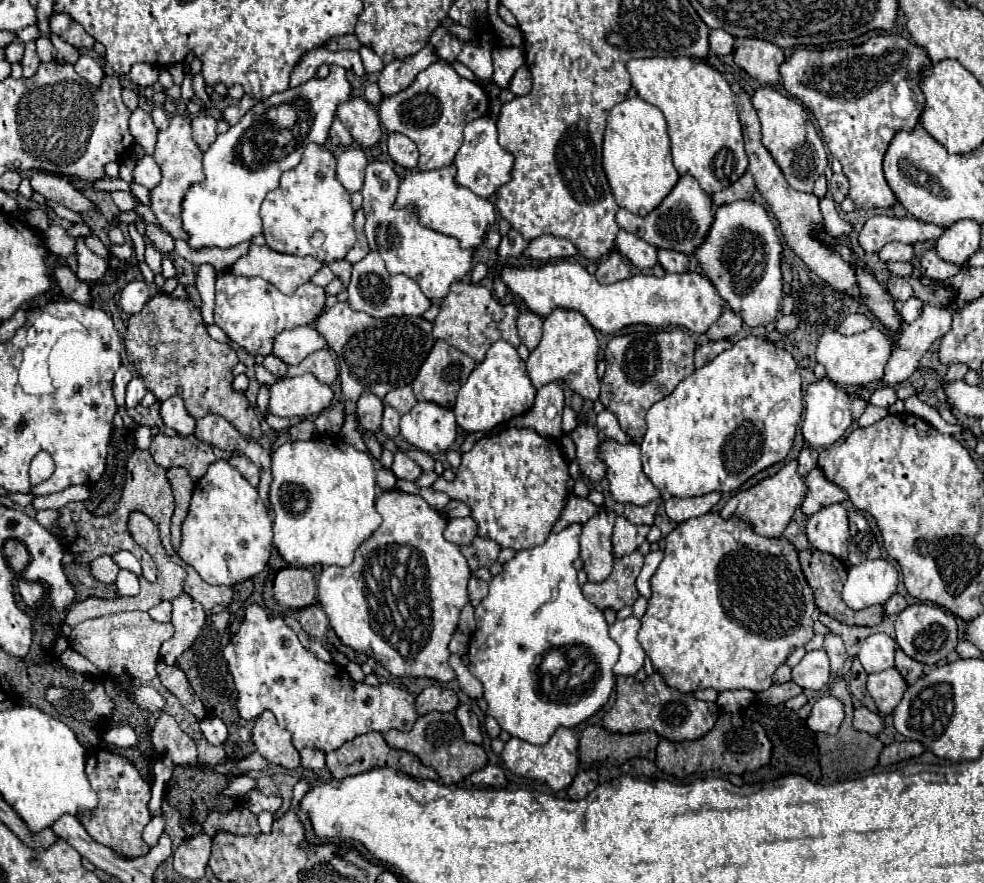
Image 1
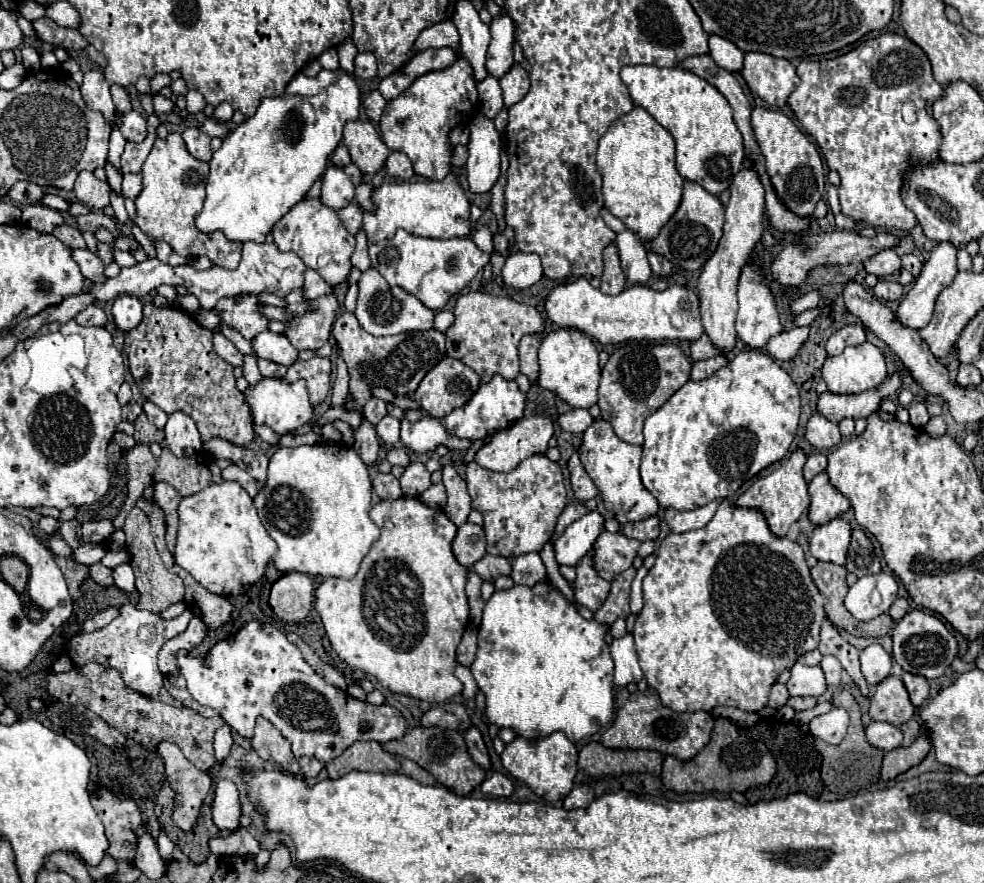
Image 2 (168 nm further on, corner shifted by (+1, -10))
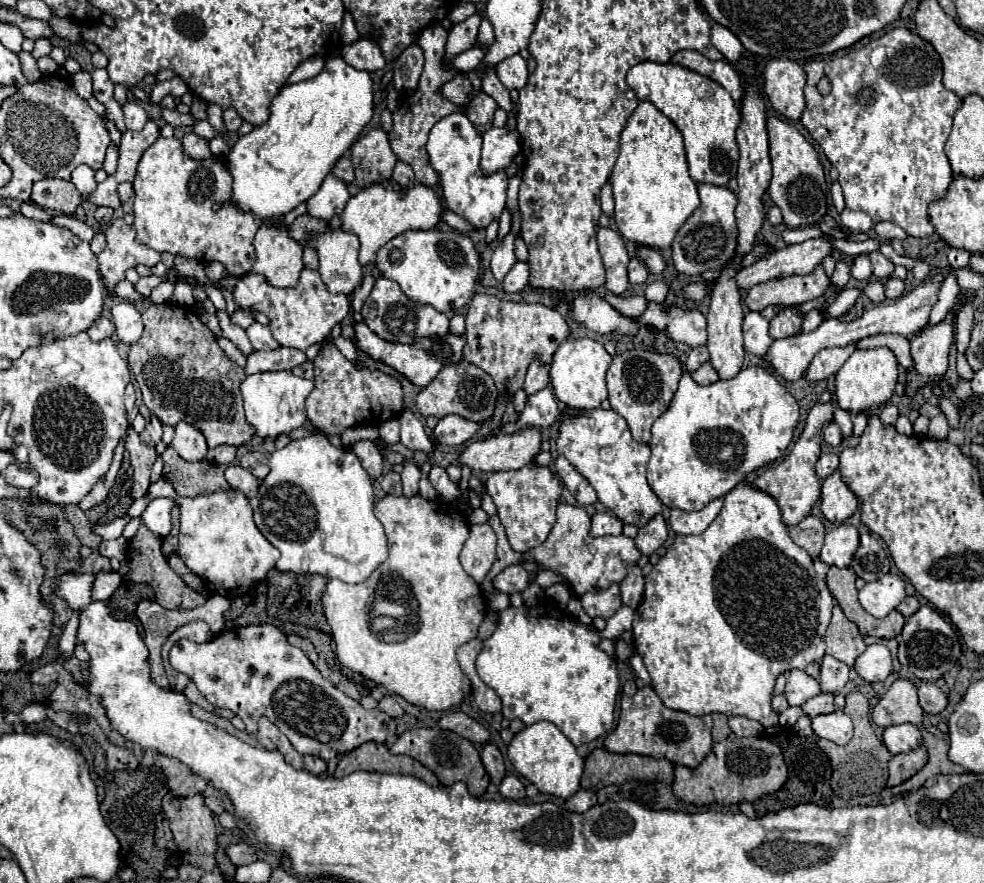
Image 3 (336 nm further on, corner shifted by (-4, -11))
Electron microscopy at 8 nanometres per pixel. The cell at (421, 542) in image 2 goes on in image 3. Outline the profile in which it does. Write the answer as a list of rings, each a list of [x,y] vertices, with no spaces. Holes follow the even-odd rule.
[[[385,495],[375,505],[375,515],[385,527],[389,557],[363,583],[347,585],[339,579],[329,579],[321,597],[327,623],[331,625],[331,635],[337,645],[337,659],[341,665],[361,673],[377,685],[383,685],[389,693],[399,695],[417,707],[425,707],[427,711],[447,711],[449,707],[461,703],[465,693],[471,691],[471,681],[461,671],[455,651],[459,645],[477,637],[477,627],[485,617],[483,591],[459,565],[459,553],[469,537],[469,525],[453,505],[429,501],[419,495]],[[377,593],[383,593],[391,603],[397,603],[407,611],[403,617],[395,617],[397,625],[377,629],[377,617],[373,615],[373,601]]]

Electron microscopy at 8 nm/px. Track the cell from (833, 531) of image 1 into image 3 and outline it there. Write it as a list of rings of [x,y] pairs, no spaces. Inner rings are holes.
[[[839,525],[825,535],[825,545],[821,549],[821,561],[835,567],[849,567],[859,545],[859,533],[853,525]]]

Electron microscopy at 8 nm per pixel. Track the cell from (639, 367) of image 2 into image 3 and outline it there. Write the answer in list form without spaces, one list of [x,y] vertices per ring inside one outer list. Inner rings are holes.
[[[629,349],[613,357],[613,363],[607,371],[609,403],[611,403],[611,409],[627,421],[635,441],[647,443],[651,439],[651,425],[659,415],[663,415],[663,411],[667,411],[683,371],[685,369],[679,357],[671,353]]]

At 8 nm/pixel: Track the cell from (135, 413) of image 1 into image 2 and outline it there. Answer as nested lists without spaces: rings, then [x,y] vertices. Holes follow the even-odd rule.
[[[144,412],[136,418],[134,426],[136,426],[134,440],[140,442],[140,444],[152,444],[152,442],[162,442],[162,440],[164,440],[164,430],[158,430],[158,428],[146,418]]]

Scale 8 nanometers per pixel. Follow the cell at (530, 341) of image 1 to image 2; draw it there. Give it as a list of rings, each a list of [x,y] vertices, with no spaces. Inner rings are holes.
[[[524,336],[520,340],[520,372],[528,376],[530,384],[536,384],[538,378],[538,348],[540,342],[536,336]]]

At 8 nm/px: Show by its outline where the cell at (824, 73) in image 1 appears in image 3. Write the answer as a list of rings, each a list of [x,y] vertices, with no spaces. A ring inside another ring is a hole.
[[[897,27],[879,37],[875,41],[875,47],[877,45],[887,49],[887,57],[879,69],[869,63],[873,45],[853,49],[843,57],[805,63],[807,85],[801,123],[819,143],[831,165],[839,171],[837,181],[843,187],[847,209],[865,211],[875,223],[891,221],[903,227],[911,237],[931,237],[935,229],[927,219],[927,205],[943,197],[953,179],[953,171],[943,147],[951,133],[953,113],[959,109],[961,99],[943,87],[939,55],[935,53],[933,45],[923,41],[917,33]],[[821,77],[831,81],[831,93],[827,95],[817,91]]]

